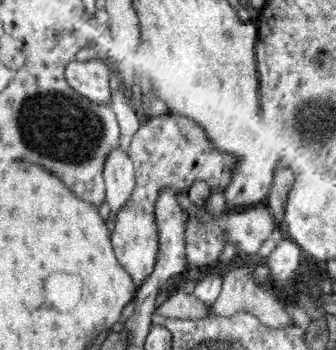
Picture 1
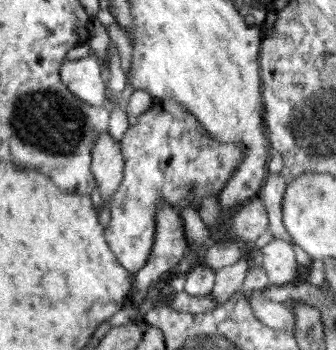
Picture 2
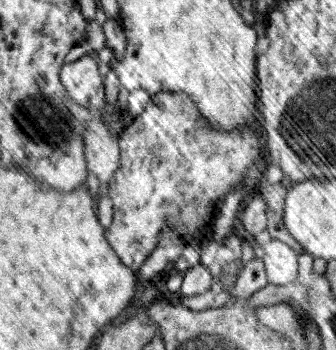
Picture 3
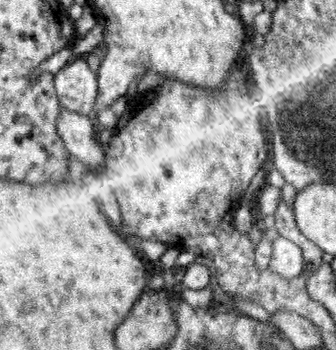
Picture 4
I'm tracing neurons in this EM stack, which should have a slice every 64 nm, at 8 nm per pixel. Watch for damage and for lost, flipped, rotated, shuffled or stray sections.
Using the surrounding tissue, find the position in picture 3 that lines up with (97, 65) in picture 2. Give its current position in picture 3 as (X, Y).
(97, 65)

